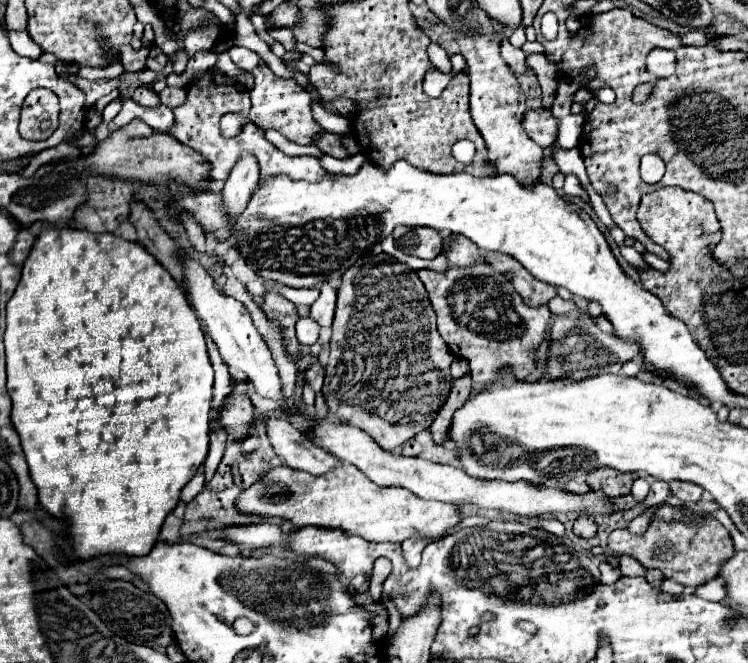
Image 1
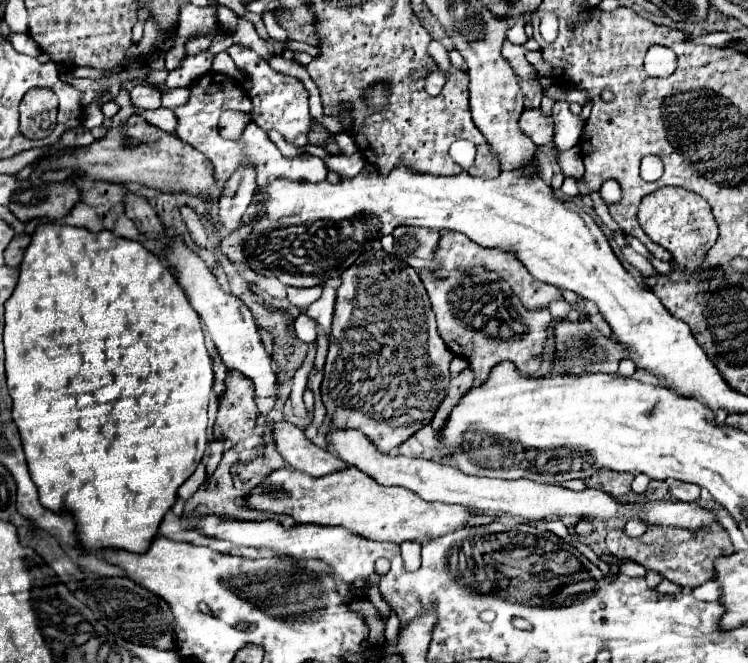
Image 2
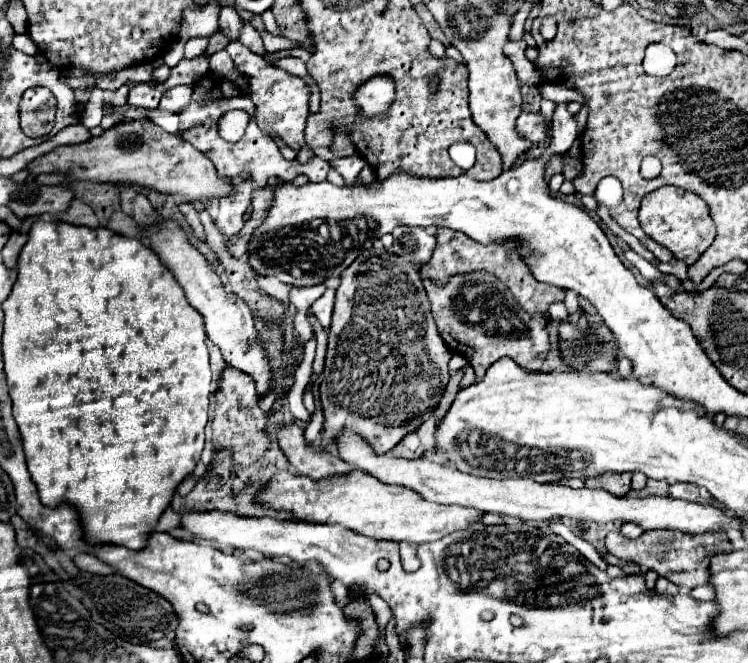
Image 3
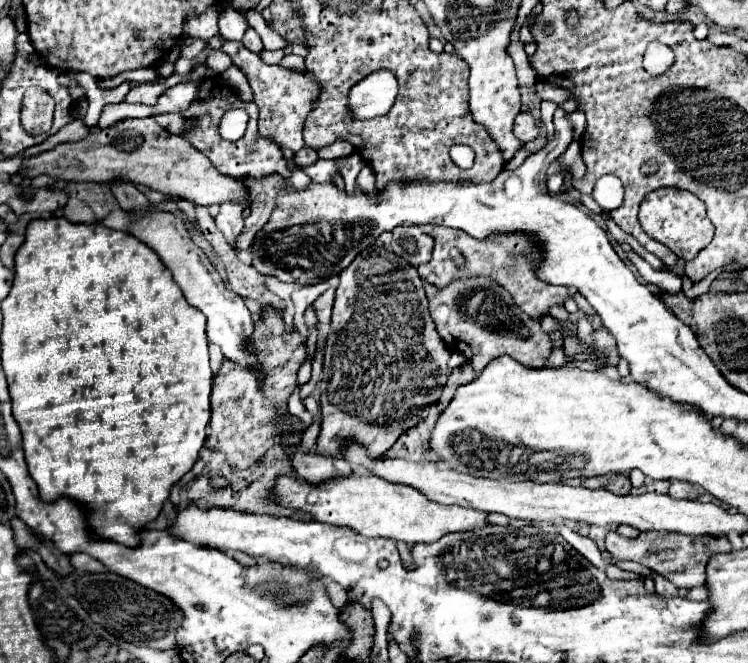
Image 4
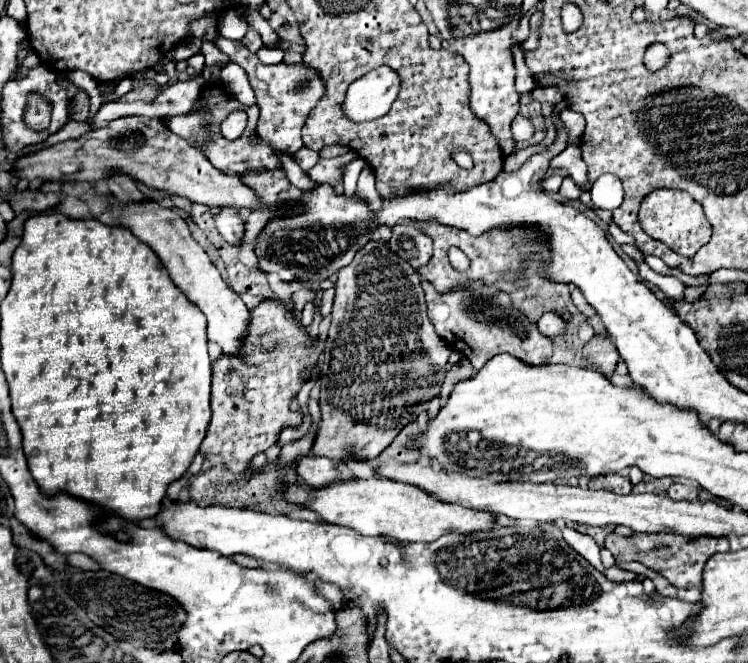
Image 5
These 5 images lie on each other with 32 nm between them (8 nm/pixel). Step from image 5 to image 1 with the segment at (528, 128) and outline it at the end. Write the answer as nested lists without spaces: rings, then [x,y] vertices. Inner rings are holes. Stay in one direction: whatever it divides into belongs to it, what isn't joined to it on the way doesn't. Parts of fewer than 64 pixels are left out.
[[[536,108],[536,110],[528,110],[522,118],[522,128],[528,132],[528,136],[540,144],[542,148],[544,146],[552,146],[554,140],[556,140],[556,128],[558,128],[558,122],[556,118],[550,114],[550,110],[544,110],[544,108]]]

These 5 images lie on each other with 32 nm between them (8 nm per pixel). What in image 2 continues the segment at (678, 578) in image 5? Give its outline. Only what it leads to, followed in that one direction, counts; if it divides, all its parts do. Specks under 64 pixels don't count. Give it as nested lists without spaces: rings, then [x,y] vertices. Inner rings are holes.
[[[612,530],[606,536],[606,548],[612,556],[620,558],[620,560],[632,560],[642,564],[646,570],[656,570],[662,578],[668,578],[670,582],[682,586],[682,588],[696,588],[708,580],[712,580],[712,558],[716,558],[716,554],[732,554],[732,542],[726,534],[726,530],[718,530],[718,538],[716,538],[716,530],[712,532],[704,532],[704,544],[688,544],[688,532],[686,530],[646,530],[640,538],[628,538],[622,530]]]

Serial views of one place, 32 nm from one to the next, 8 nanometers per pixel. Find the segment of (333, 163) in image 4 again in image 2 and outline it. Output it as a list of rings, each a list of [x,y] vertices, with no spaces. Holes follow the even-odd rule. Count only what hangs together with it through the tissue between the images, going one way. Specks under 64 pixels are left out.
[[[208,72],[204,74],[196,84],[204,86],[204,90],[192,90],[192,98],[188,102],[188,106],[182,106],[180,110],[176,110],[174,114],[178,116],[178,128],[176,128],[176,136],[194,146],[196,150],[200,150],[212,164],[214,164],[214,176],[218,180],[228,180],[242,164],[250,162],[256,170],[256,181],[259,188],[265,187],[270,180],[274,178],[290,178],[290,180],[308,180],[308,182],[322,182],[328,174],[328,168],[324,164],[322,158],[316,156],[308,156],[308,158],[294,158],[288,160],[280,154],[280,150],[276,148],[276,144],[268,138],[268,134],[264,130],[260,130],[254,122],[250,122],[242,134],[240,140],[232,142],[232,140],[224,140],[218,134],[218,118],[224,110],[242,110],[246,114],[252,112],[252,102],[248,98],[248,92],[242,90],[242,86],[224,76],[224,74],[214,74]]]

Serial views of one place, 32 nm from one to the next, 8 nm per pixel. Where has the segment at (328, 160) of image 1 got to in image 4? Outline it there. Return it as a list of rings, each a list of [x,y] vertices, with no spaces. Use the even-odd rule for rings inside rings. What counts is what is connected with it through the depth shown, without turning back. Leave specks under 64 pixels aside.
[[[354,154],[348,160],[344,160],[344,164],[340,164],[340,172],[342,172],[342,178],[346,182],[346,192],[356,190],[356,178],[358,178],[360,170],[364,168],[364,164],[366,162],[360,158],[360,154]]]

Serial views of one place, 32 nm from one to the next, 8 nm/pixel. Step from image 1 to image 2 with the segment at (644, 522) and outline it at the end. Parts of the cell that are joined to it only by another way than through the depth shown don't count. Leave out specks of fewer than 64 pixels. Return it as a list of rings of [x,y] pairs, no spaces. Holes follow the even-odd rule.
[[[629,520],[624,527],[624,532],[630,537],[640,537],[646,530],[646,525],[640,520]]]

